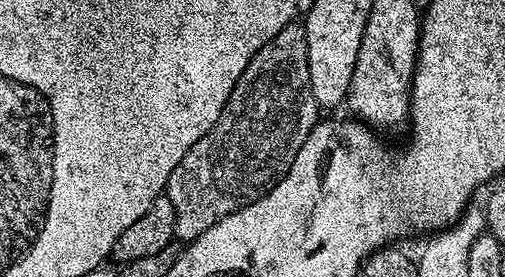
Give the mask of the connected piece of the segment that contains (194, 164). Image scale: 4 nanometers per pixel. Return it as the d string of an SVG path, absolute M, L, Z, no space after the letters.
M300 22L287 24L262 50L250 58L246 70L242 70L242 78L234 86L230 98L224 104L222 114L218 114L218 122L210 126L210 130L174 166L174 174L170 174L166 194L170 202L174 202L175 239L187 242L206 234L210 226L214 226L222 218L258 202L272 189L272 185L290 170L294 162L294 154L302 150L302 142L310 134L310 130L318 122L318 105L310 90L310 66L306 62L306 34Z

